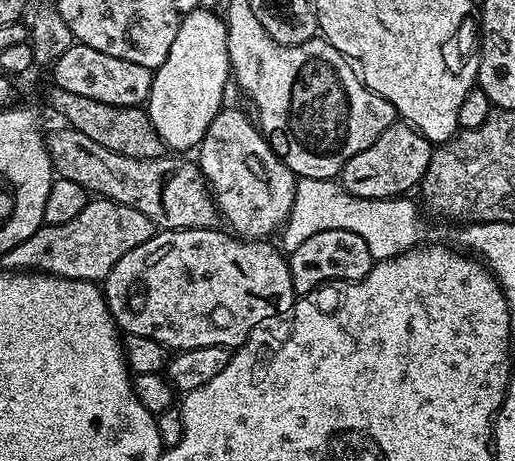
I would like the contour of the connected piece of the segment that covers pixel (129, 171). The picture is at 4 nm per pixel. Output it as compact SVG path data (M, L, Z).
M61 129L46 138L57 177L76 180L88 192L97 192L111 202L134 208L163 230L208 230L219 225L218 207L197 161L189 162L186 156L132 159L96 144L83 132Z

